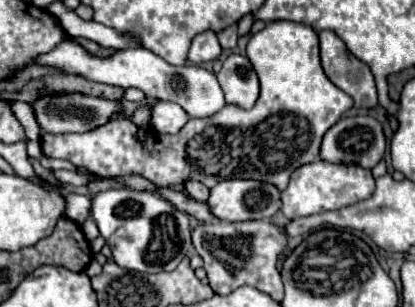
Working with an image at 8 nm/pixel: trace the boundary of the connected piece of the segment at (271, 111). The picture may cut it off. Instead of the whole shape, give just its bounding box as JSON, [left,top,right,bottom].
[41,21,353,191]

